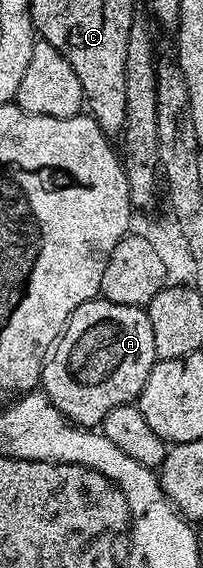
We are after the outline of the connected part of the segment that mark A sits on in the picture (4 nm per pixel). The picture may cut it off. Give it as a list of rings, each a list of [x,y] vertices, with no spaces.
[[[96,297],[85,301],[85,305],[77,308],[69,317],[63,334],[59,336],[58,343],[43,365],[41,391],[63,414],[64,419],[84,429],[95,429],[102,424],[109,409],[138,400],[156,361],[153,325],[149,325],[146,310],[141,307],[117,305],[108,299]]]

